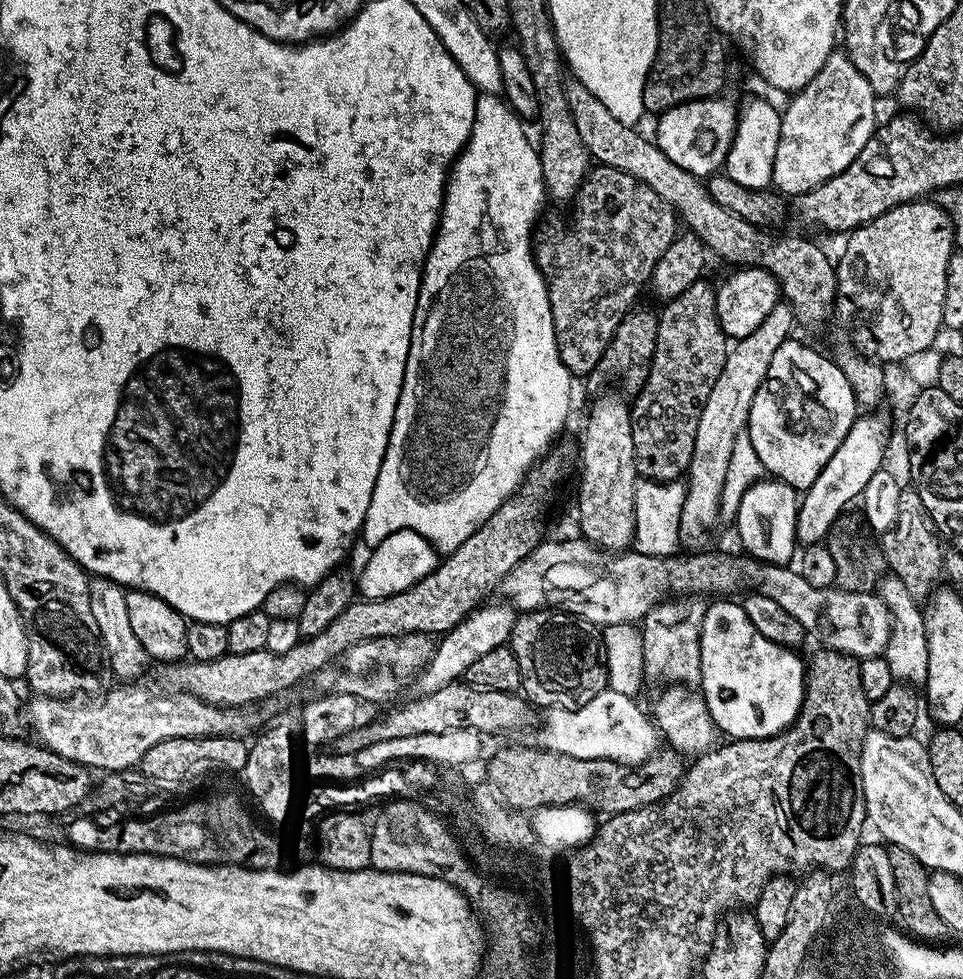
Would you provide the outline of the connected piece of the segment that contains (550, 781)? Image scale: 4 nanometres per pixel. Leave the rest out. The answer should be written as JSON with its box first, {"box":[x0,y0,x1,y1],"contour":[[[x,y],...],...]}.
{"box":[486,746,686,814],"contour":[[[539,746],[500,748],[488,764],[486,780],[496,789],[499,799],[512,810],[579,804],[603,814],[633,812],[651,804],[659,804],[680,783],[686,771],[685,757],[675,750],[667,751],[657,751],[644,763],[629,767],[616,760],[570,758]]]}

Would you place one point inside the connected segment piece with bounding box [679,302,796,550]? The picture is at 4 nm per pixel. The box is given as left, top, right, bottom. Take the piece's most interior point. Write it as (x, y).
(725, 415)

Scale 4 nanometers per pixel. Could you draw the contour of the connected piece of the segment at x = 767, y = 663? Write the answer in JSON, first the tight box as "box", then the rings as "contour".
{"box":[699,598,805,740],"contour":[[[720,598],[717,601],[717,604],[708,604],[705,621],[702,622],[699,691],[717,729],[723,735],[724,732],[728,735],[725,737],[732,740],[768,740],[796,721],[804,697],[805,661],[800,661],[793,649],[770,642],[770,638],[762,638],[762,634],[754,630],[754,622],[746,618],[743,603],[731,604],[733,601],[728,598]]]}

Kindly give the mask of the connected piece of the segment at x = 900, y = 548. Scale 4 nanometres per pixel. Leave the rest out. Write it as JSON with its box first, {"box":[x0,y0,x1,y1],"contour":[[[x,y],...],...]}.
{"box":[882,486,946,602],"contour":[[[904,486],[900,492],[897,520],[882,536],[884,563],[887,571],[899,578],[906,590],[910,590],[910,598],[924,602],[931,597],[938,584],[936,579],[944,572],[946,552],[940,549],[941,533],[936,531],[936,524],[930,518],[926,506],[922,506],[922,498],[916,493],[915,487]]]}

